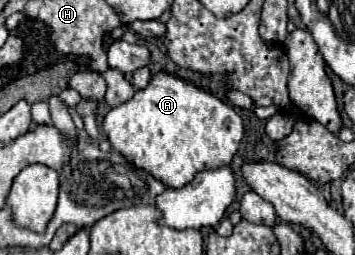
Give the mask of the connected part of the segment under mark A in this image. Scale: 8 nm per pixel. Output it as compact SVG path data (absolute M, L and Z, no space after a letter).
M159 72L147 88L115 108L103 118L103 132L111 146L135 168L141 168L163 182L167 188L183 188L201 170L227 166L243 138L243 120L211 92Z

